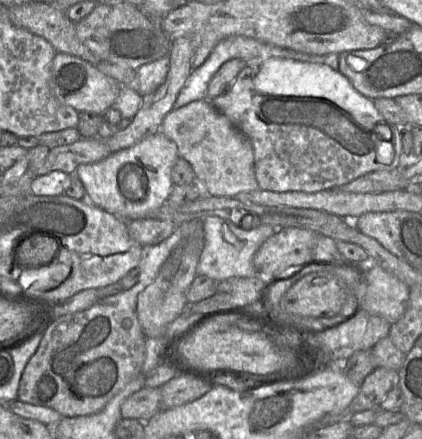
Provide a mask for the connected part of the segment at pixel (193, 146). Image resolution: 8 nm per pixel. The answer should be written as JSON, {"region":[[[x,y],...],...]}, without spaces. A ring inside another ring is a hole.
{"region":[[[209,100],[173,109],[165,116],[160,132],[176,144],[179,156],[191,165],[196,179],[210,196],[233,198],[239,193],[259,190],[249,139]]]}

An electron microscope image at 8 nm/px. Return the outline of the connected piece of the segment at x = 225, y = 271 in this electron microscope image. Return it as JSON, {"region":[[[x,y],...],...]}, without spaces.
{"region":[[[246,214],[240,220],[241,228],[229,220],[207,216],[203,219],[205,244],[197,266],[197,275],[207,276],[216,282],[230,278],[253,278],[253,257],[259,247],[278,231],[268,224],[260,223],[260,218]]]}

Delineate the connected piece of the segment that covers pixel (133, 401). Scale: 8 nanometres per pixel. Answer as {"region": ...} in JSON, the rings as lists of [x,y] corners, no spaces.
{"region":[[[143,387],[128,396],[121,405],[121,416],[147,421],[161,409],[161,388]]]}

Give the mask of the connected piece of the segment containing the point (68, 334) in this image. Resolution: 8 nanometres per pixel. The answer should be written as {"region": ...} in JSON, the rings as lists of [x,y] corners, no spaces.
{"region":[[[97,302],[86,310],[55,318],[24,368],[17,399],[51,408],[63,417],[97,413],[140,372],[145,345],[134,311]]]}

